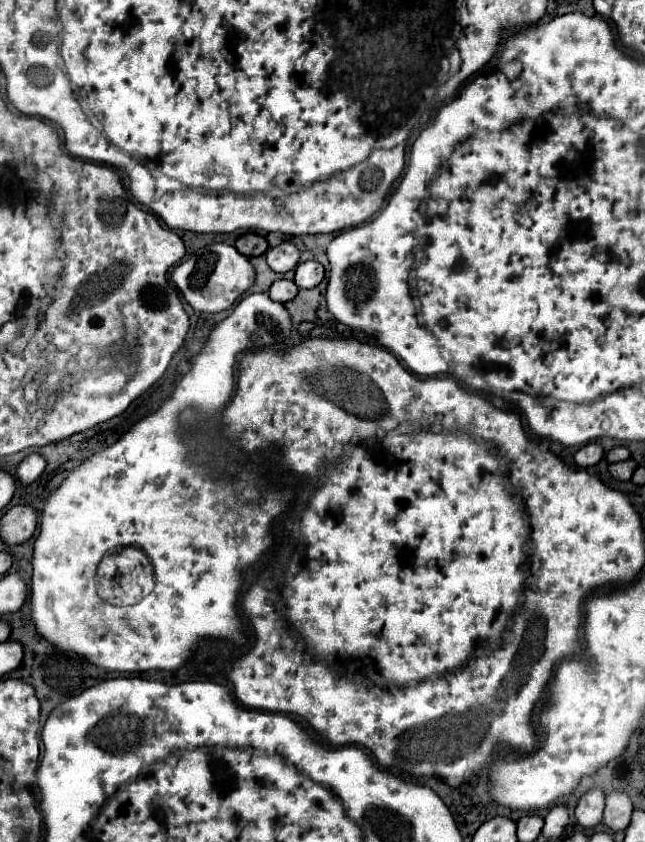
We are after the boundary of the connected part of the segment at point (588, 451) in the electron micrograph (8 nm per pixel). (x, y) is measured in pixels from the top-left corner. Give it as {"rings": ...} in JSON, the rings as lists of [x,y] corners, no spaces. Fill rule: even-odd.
{"rings":[[[587,443],[575,453],[575,463],[579,467],[591,467],[591,465],[597,465],[601,457],[603,457],[603,447],[597,443]]]}

